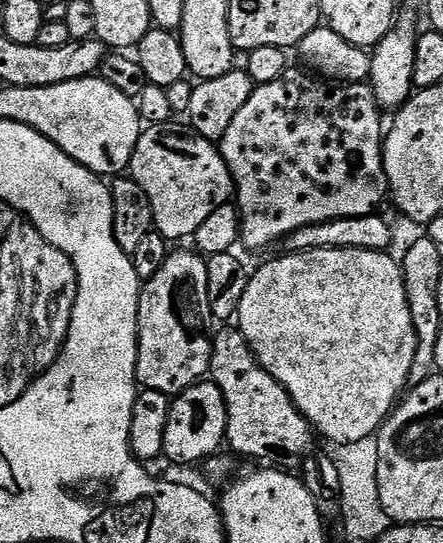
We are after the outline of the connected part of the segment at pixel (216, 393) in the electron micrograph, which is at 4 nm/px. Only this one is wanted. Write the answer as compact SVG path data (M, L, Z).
M199 382L187 392L173 397L164 426L162 450L165 459L178 464L205 462L223 447L226 438L226 407L220 390L213 382Z

